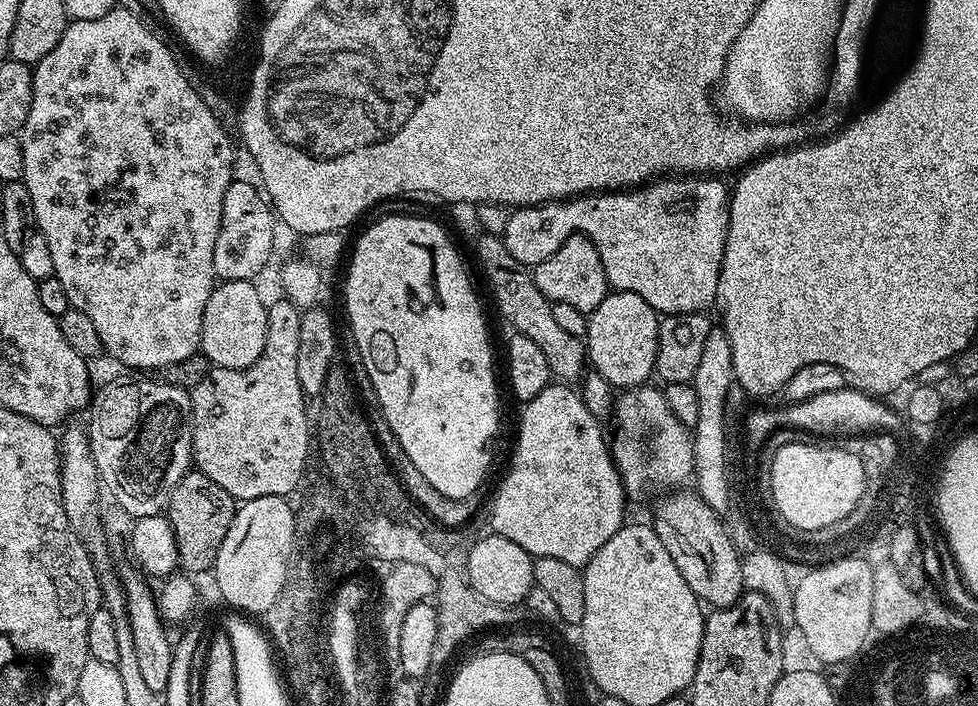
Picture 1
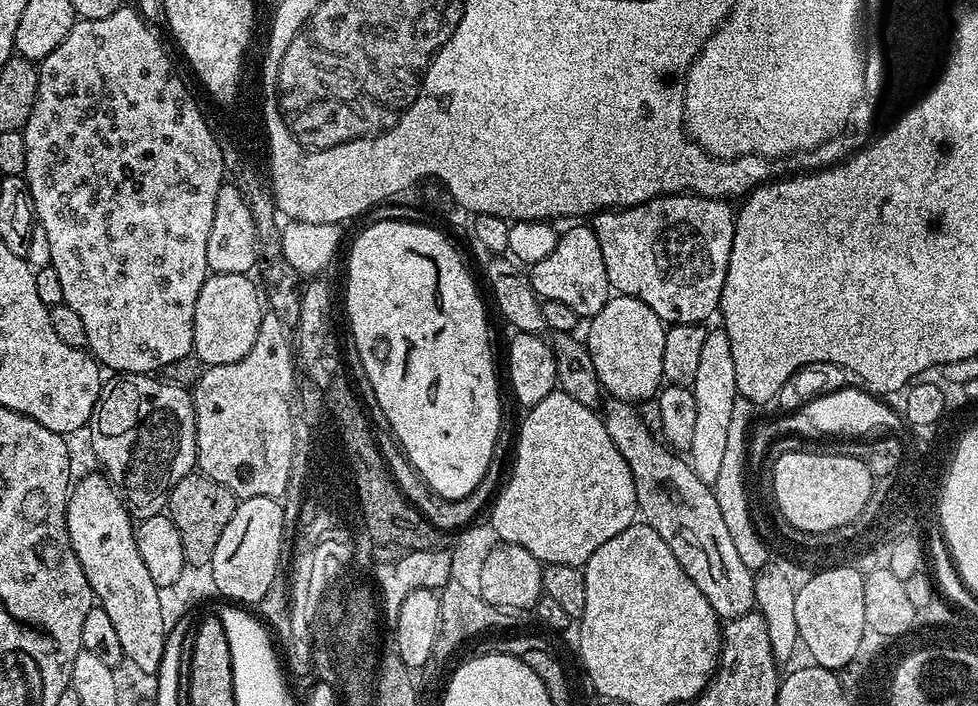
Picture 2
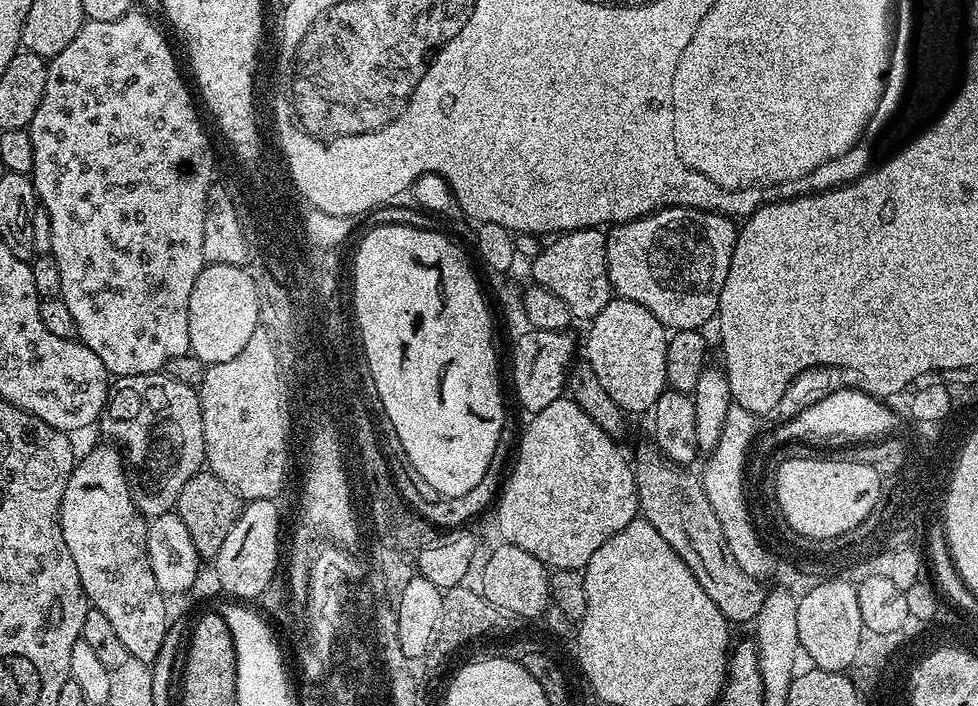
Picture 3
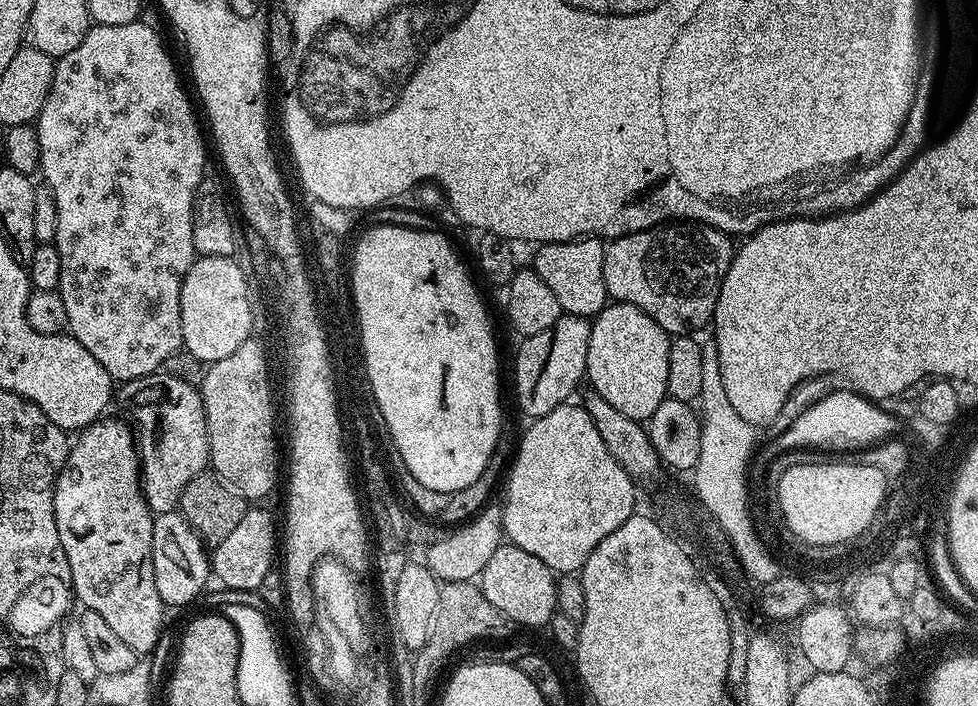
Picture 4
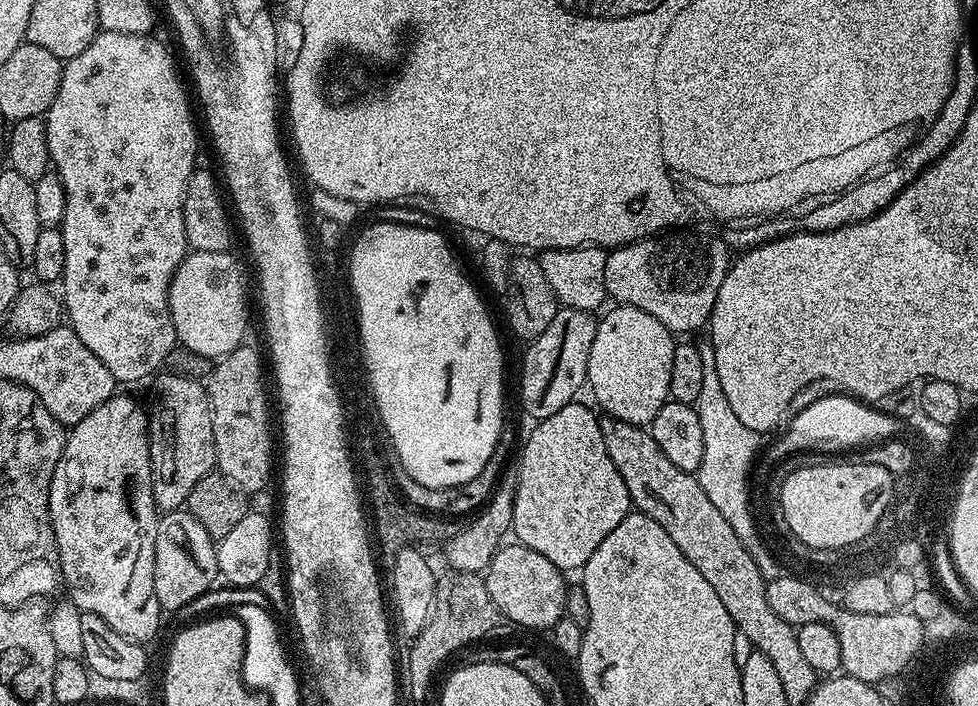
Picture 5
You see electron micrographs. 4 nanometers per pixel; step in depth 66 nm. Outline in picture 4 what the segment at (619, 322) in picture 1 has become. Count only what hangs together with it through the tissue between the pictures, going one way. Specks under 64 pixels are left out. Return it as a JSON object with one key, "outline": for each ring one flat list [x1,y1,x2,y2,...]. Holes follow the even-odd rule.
{"outline":[[619,302,609,303,592,320,590,330,590,346,588,347,588,371,586,380,591,391,598,393,614,410,626,414,626,418,634,418,641,422,647,422,658,410,658,406,668,396,668,383,666,374,670,374,670,346,672,340,667,332,650,318,638,306,630,306]]}

